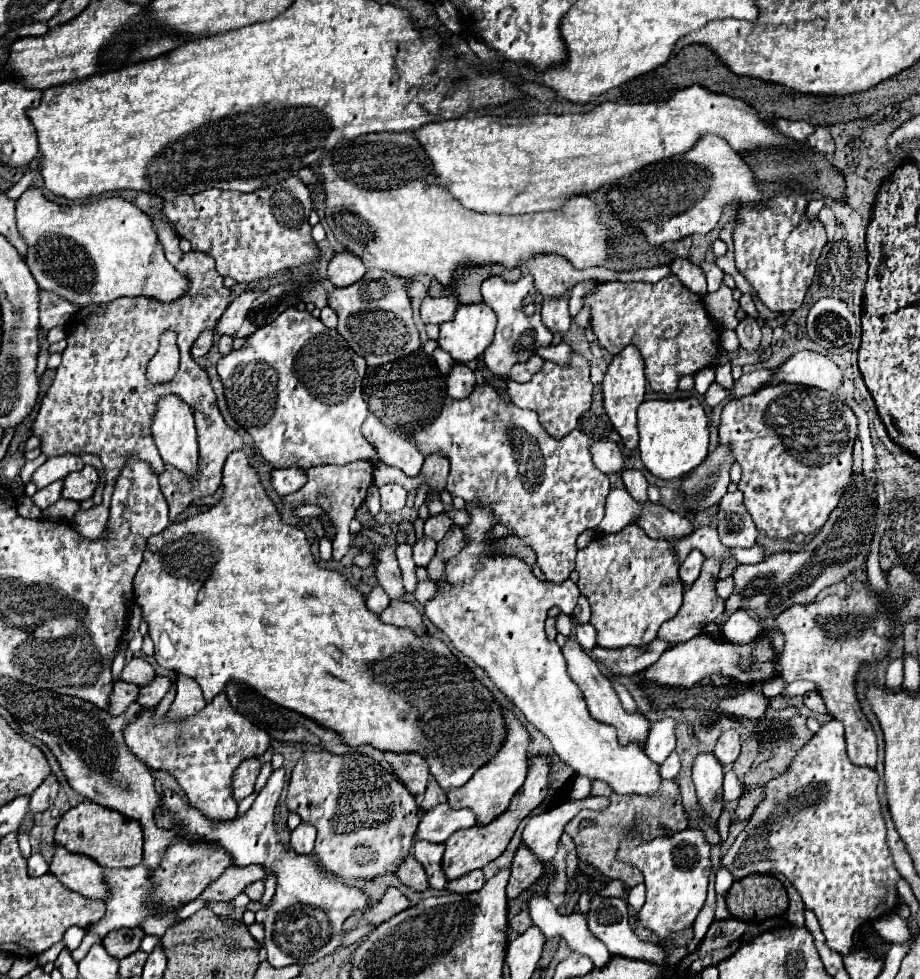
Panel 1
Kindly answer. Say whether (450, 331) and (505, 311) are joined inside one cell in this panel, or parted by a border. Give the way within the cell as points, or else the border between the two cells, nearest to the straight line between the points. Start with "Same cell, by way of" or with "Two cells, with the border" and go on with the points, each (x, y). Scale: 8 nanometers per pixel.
Two cells, with the border (482, 358), (485, 349), (489, 348), (493, 342), (497, 326), (497, 318), (494, 311), (487, 307), (487, 304), (483, 301)

